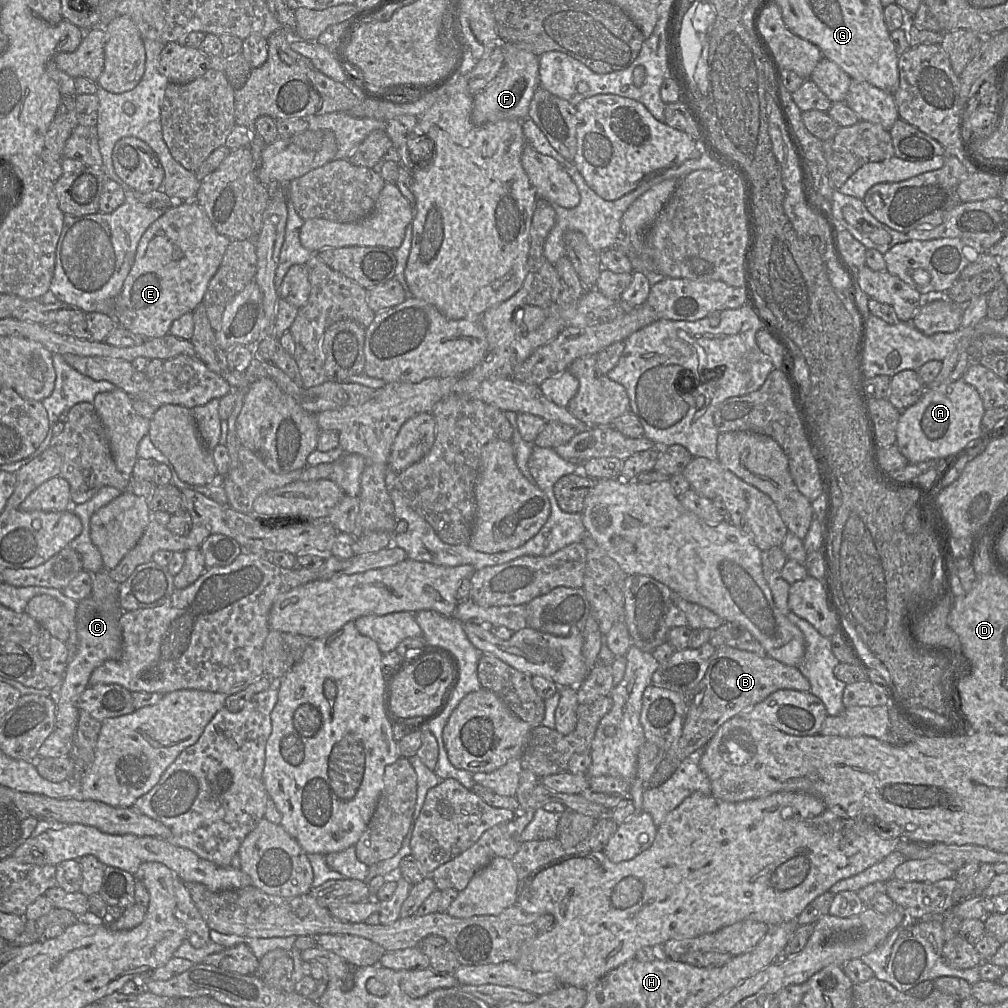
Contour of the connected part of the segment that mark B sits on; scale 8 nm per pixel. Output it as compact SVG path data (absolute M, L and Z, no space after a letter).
M729 646L717 648L710 660L704 678L693 690L684 695L687 702L687 709L681 735L673 742L670 748L664 752L662 760L649 781L646 783L646 788L658 787L663 784L672 776L685 758L695 751L702 751L711 738L716 734L720 726L726 721L738 716L752 706L762 702L773 692L781 689L810 692L810 683L798 667L788 666L773 658L760 657L755 653Z

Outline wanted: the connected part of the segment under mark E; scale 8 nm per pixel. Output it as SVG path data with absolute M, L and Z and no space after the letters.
M172 200L172 206L148 227L138 243L133 265L115 299L116 326L147 339L168 334L176 319L193 312L203 302L209 281L217 272L230 242L229 237L217 232L195 200Z

